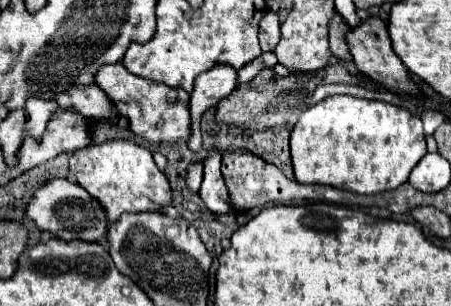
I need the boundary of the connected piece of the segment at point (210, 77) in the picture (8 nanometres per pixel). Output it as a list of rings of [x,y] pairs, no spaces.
[[[215,66],[195,78],[193,94],[189,100],[193,130],[199,130],[201,114],[229,96],[237,86],[237,72],[231,66]]]

